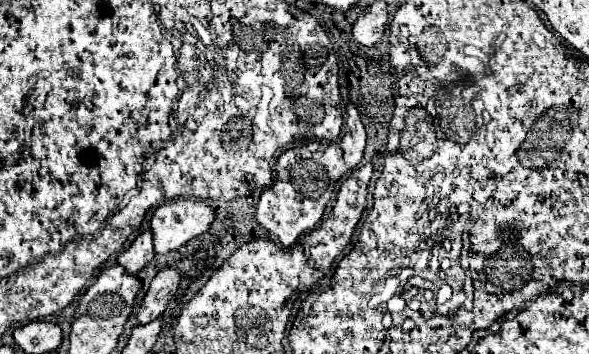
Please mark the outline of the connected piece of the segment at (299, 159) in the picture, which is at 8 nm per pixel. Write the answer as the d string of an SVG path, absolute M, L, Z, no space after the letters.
M348 103L346 109L348 125L344 133L338 137L338 141L317 141L321 143L306 143L302 147L292 147L276 159L274 183L260 195L256 219L264 229L278 237L282 247L290 247L304 229L312 229L320 221L336 189L336 183L362 161L362 153L366 147L366 131L362 121L358 119L358 109L354 107L354 103Z

